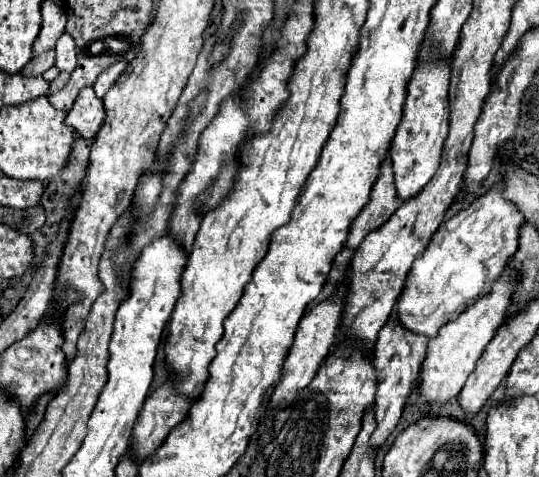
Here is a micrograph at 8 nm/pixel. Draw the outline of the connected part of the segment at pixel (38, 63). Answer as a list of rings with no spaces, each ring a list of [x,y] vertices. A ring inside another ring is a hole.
[[[47,51],[45,55],[39,55],[39,57],[33,57],[23,69],[21,73],[23,75],[31,75],[31,77],[37,77],[37,75],[43,75],[49,67],[55,65],[55,51]]]

